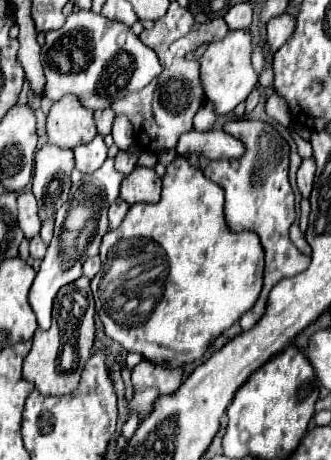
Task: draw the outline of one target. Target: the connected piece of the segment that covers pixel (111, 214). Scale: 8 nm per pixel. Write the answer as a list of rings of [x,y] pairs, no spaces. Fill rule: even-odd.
[[[116,200],[114,204],[112,204],[112,208],[108,210],[108,220],[110,220],[110,230],[114,230],[114,228],[118,228],[120,224],[122,224],[122,220],[124,220],[124,216],[126,216],[126,212],[130,210],[130,206],[124,202],[124,200]]]

